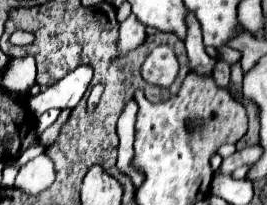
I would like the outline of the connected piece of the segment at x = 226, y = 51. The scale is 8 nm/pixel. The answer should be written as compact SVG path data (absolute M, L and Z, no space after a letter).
M228 46L221 47L221 49L218 49L218 52L218 59L225 60L230 66L238 62L242 57L239 51L232 49Z

